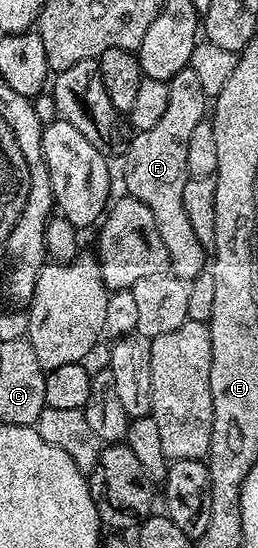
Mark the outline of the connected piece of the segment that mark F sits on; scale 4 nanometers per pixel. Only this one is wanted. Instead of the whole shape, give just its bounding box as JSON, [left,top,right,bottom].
[124,68,208,282]

